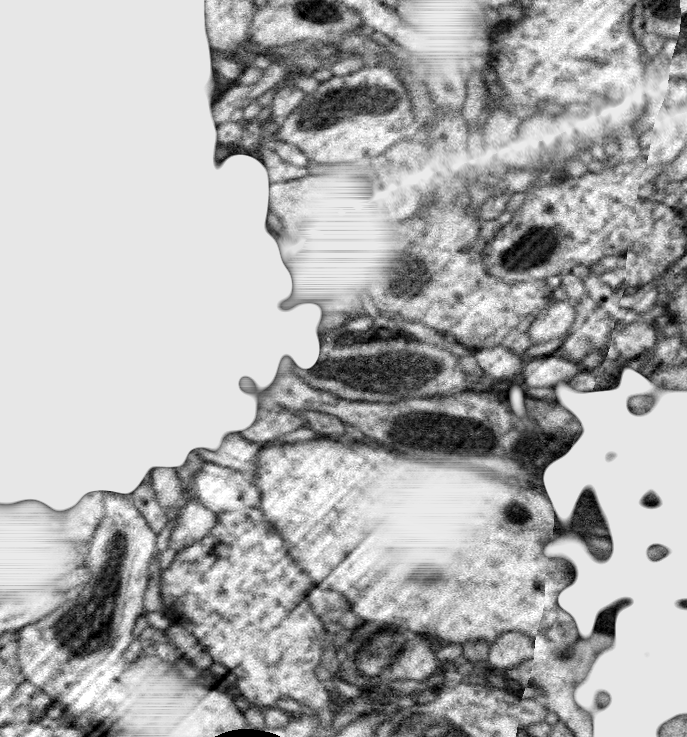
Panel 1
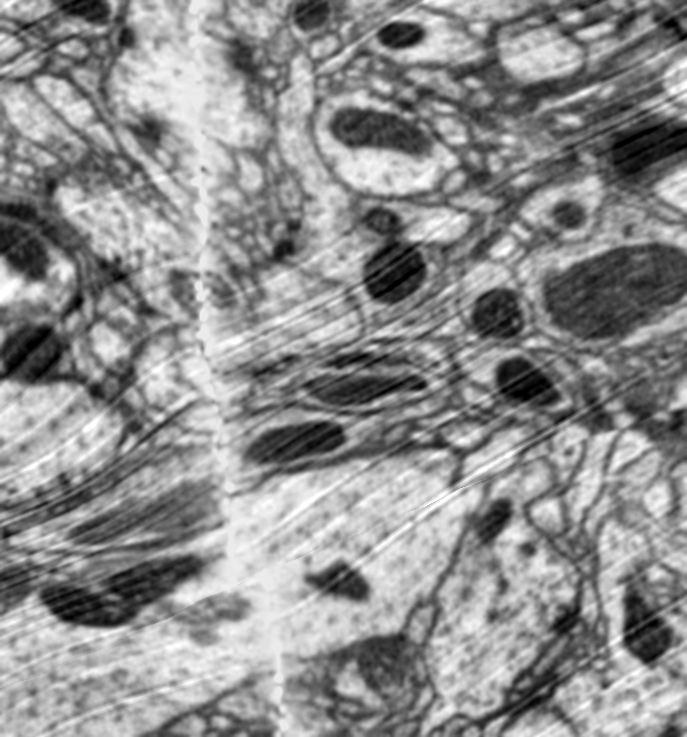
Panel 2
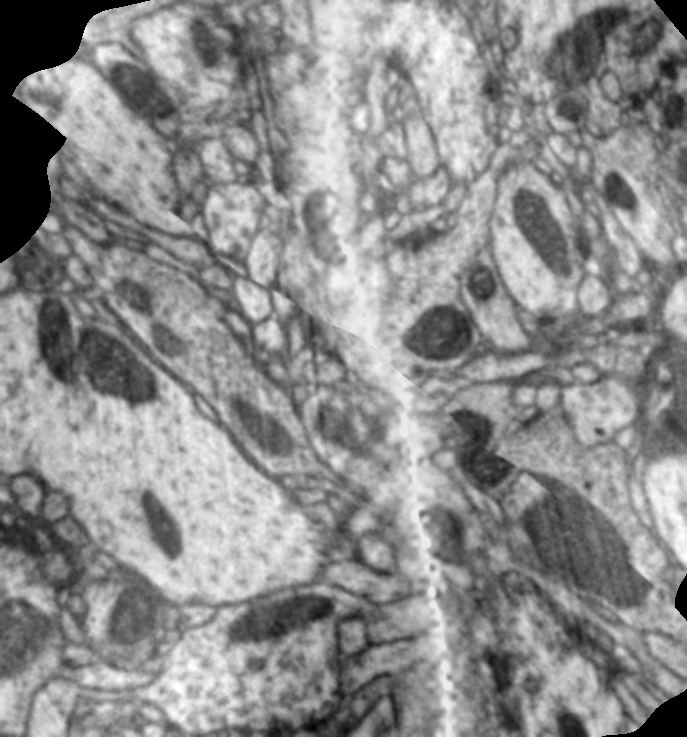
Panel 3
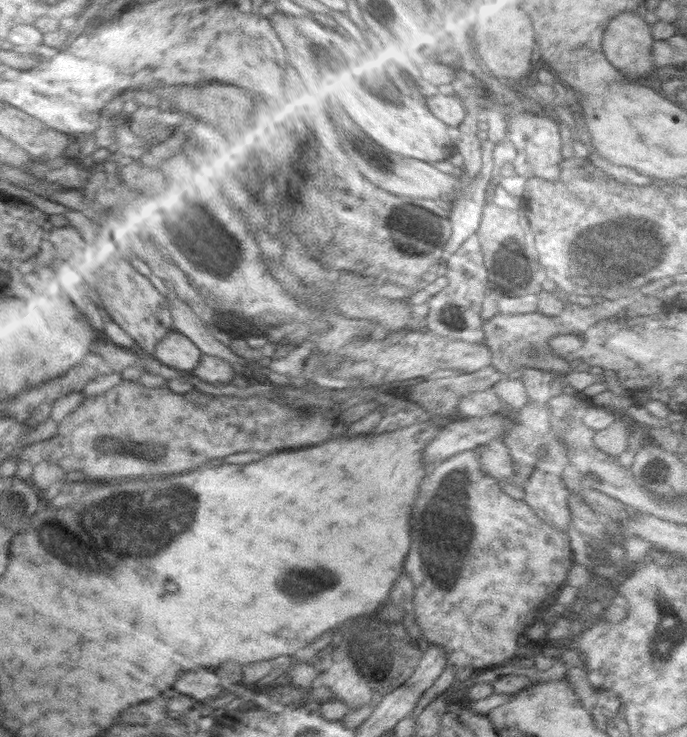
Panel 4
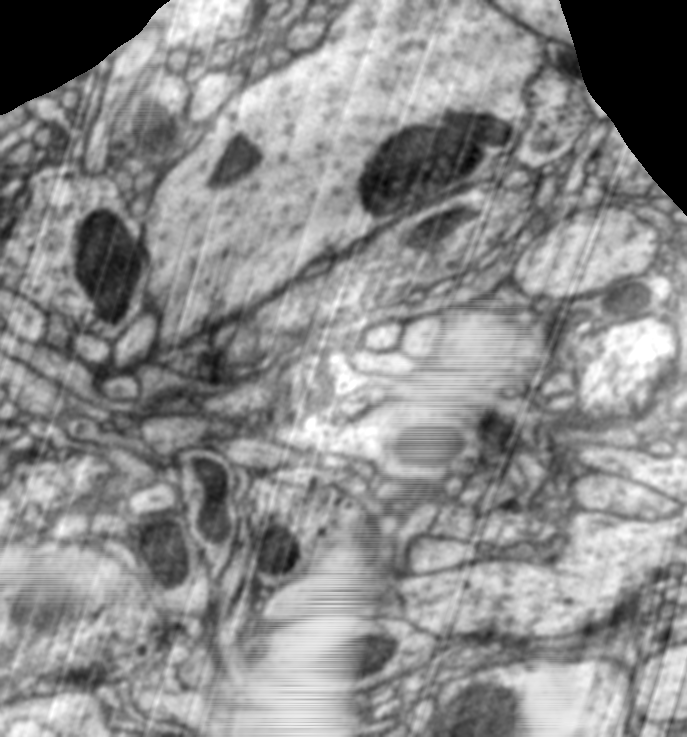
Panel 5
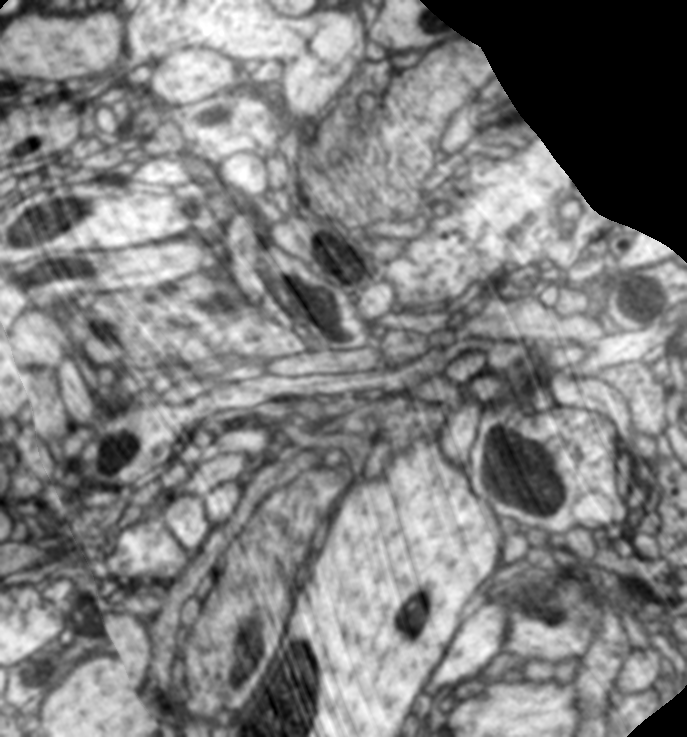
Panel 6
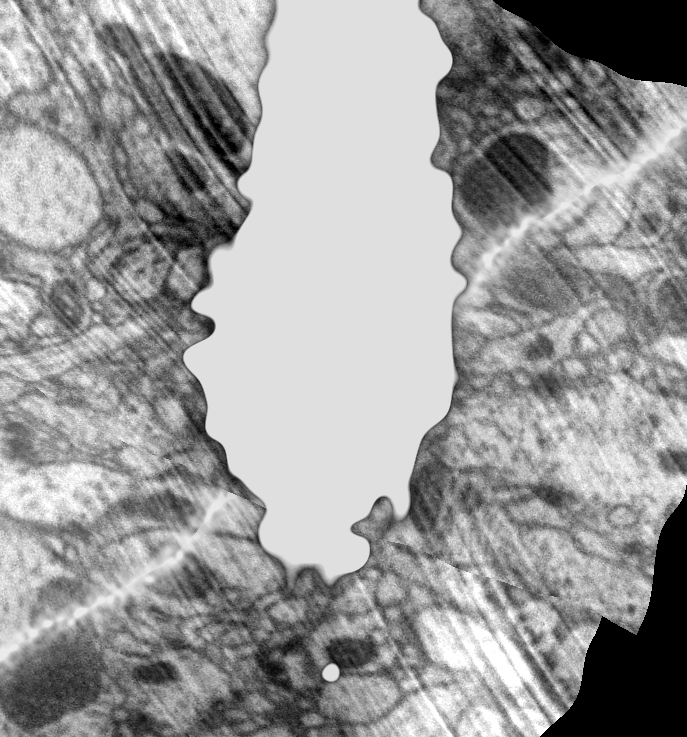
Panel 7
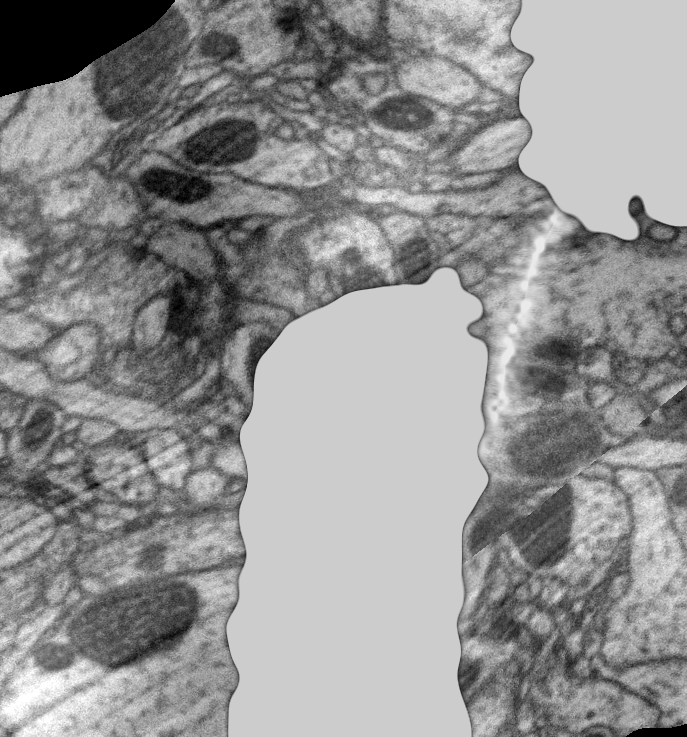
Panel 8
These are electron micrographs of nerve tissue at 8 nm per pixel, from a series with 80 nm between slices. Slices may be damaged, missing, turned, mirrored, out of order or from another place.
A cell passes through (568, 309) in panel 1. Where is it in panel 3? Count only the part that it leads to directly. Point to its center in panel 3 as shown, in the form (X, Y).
(261, 264)

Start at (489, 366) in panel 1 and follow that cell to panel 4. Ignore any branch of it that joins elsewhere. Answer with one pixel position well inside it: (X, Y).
(212, 370)

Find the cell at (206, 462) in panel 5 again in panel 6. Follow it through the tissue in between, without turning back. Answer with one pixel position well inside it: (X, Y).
(321, 307)

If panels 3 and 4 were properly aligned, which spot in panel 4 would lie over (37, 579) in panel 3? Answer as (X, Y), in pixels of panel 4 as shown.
(281, 714)

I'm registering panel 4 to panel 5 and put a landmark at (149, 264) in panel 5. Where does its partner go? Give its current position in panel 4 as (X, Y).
(401, 521)

